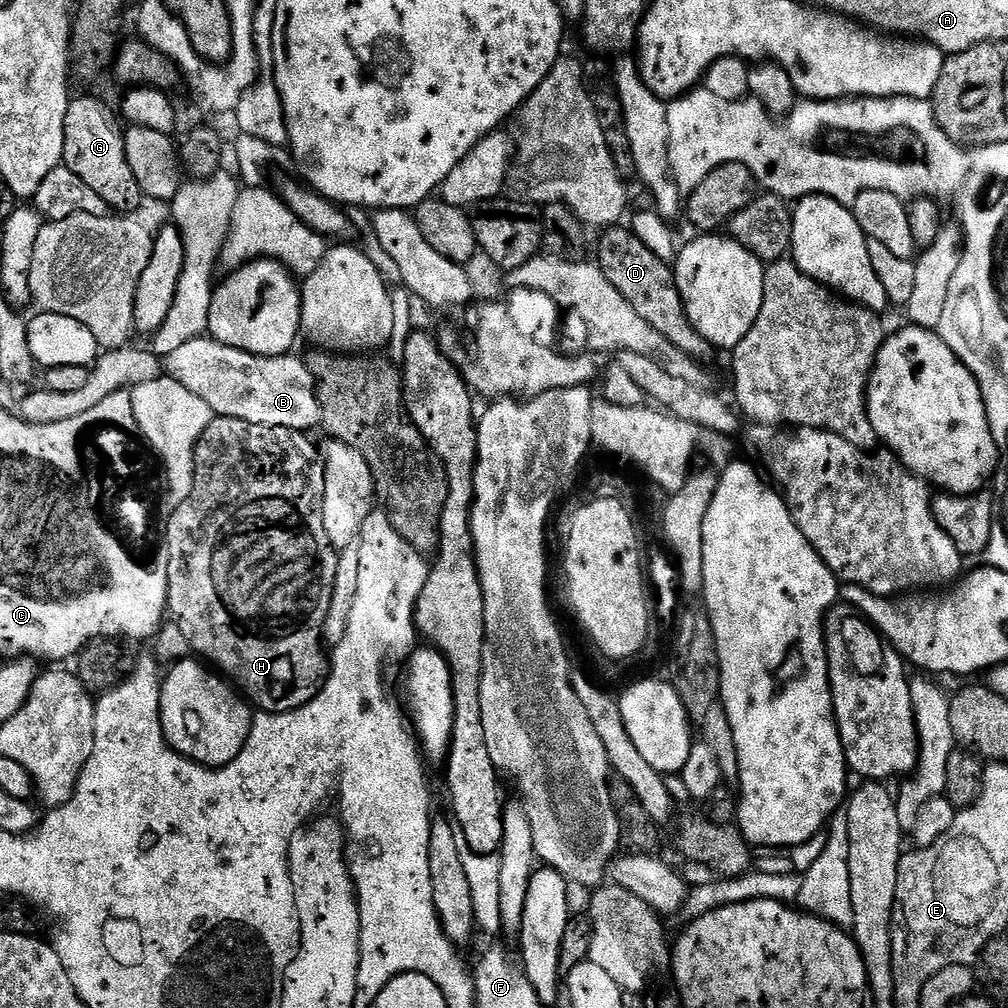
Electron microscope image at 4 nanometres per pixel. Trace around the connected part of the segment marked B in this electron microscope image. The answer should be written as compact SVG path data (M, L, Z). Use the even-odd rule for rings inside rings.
M202 335L167 353L165 360L168 361L163 371L182 382L192 394L198 394L215 415L242 418L258 426L292 428L302 433L321 423L316 379L307 363L296 354L255 356Z

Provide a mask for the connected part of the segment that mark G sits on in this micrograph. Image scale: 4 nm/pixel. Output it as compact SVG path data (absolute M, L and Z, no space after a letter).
M80 96L69 99L68 109L66 110L66 126L64 127L64 158L63 167L74 170L74 174L78 174L78 178L82 178L82 182L86 182L86 186L90 186L90 190L94 190L94 194L98 194L98 198L102 198L102 202L108 204L109 209L115 210L120 214L132 214L136 207L142 201L142 193L139 188L138 180L134 176L134 170L130 168L130 164L126 158L126 142L124 141L125 129L119 115L104 100L99 100L96 96Z

